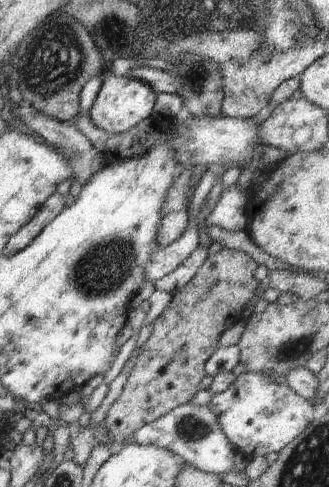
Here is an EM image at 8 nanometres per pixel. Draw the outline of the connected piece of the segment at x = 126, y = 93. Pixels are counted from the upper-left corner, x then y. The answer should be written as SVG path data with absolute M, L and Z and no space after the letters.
M113 72L108 73L103 79L103 86L95 98L92 108L87 115L97 128L108 132L110 135L127 132L142 120L153 114L153 105L157 98L157 93L151 85L129 78L126 74L116 76Z

